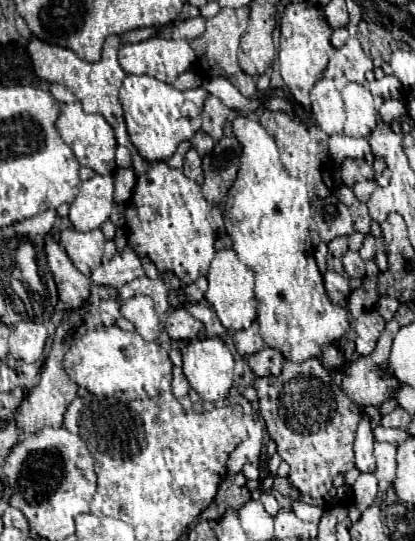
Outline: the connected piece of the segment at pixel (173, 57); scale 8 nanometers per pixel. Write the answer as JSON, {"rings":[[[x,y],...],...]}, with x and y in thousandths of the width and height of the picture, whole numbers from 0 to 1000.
{"rings":[[[371,67],[347,78],[299,81],[284,100],[304,137],[366,140],[414,155],[439,133],[467,126],[472,100],[453,74],[414,74]]]}

